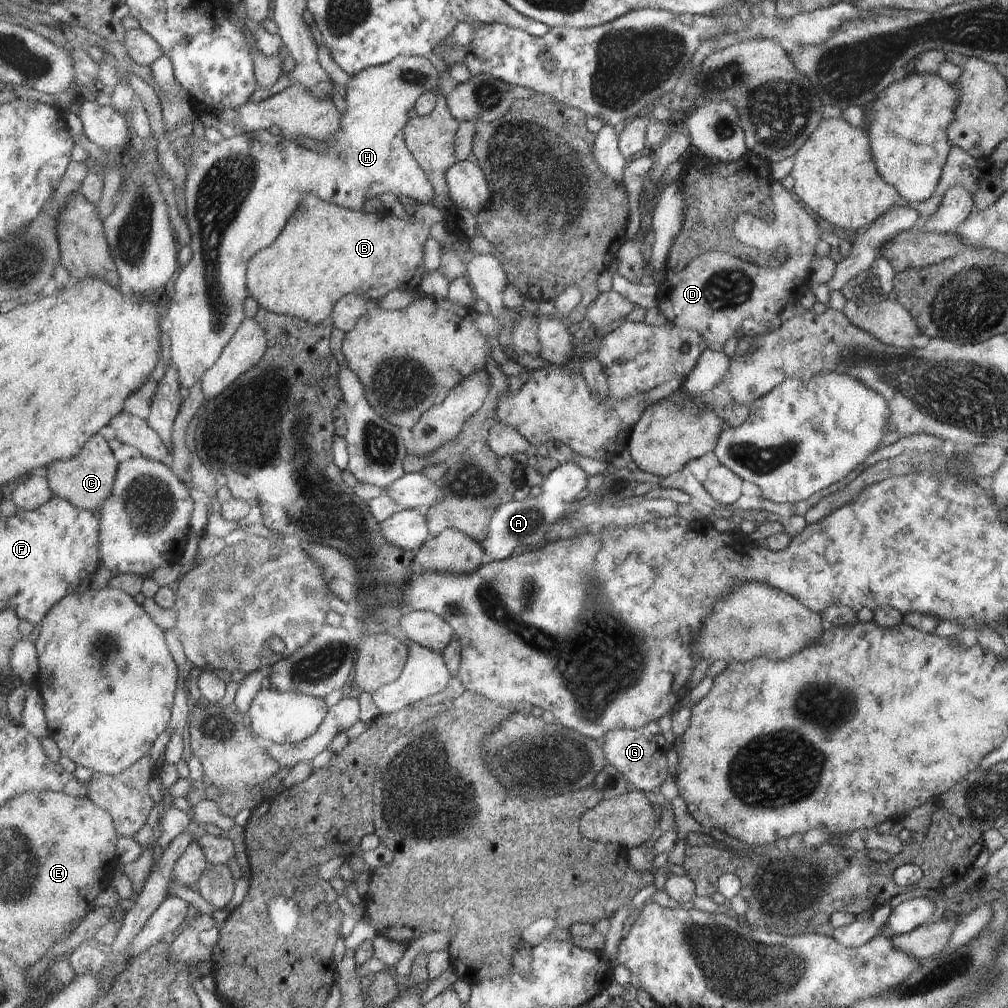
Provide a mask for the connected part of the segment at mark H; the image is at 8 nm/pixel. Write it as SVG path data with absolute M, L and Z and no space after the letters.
M400 56L387 64L365 69L353 78L346 88L348 110L341 113L342 129L336 140L329 142L326 153L317 154L290 141L283 134L274 136L266 129L247 131L211 144L205 138L205 128L199 120L193 124L194 139L177 150L185 168L186 164L191 166L187 169L184 192L192 259L177 274L175 292L165 309L171 340L170 358L177 367L183 387L190 389L201 381L236 336L246 319L245 300L251 296L248 289L248 262L280 237L305 193L315 193L327 202L356 211L363 211L369 198L376 198L383 192L392 192L398 198L411 197L423 205L434 201L436 190L408 147L404 130L410 119L411 108L415 108L416 102L426 92L436 93L439 89L442 94L440 85L442 81L445 84L445 80L449 80L449 73L441 78L438 68L428 57Z

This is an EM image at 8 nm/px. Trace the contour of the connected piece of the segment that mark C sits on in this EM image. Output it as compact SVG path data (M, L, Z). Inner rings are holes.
M97 433L85 443L77 457L52 462L46 468L46 474L55 497L64 498L81 509L95 511L95 508L102 507L105 501L112 496L120 463L112 446L101 434Z

